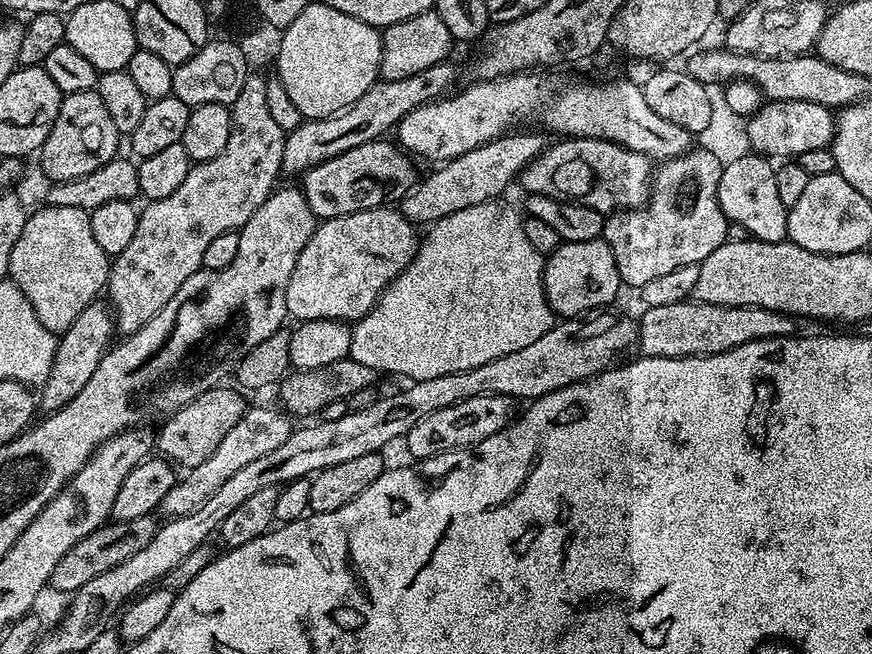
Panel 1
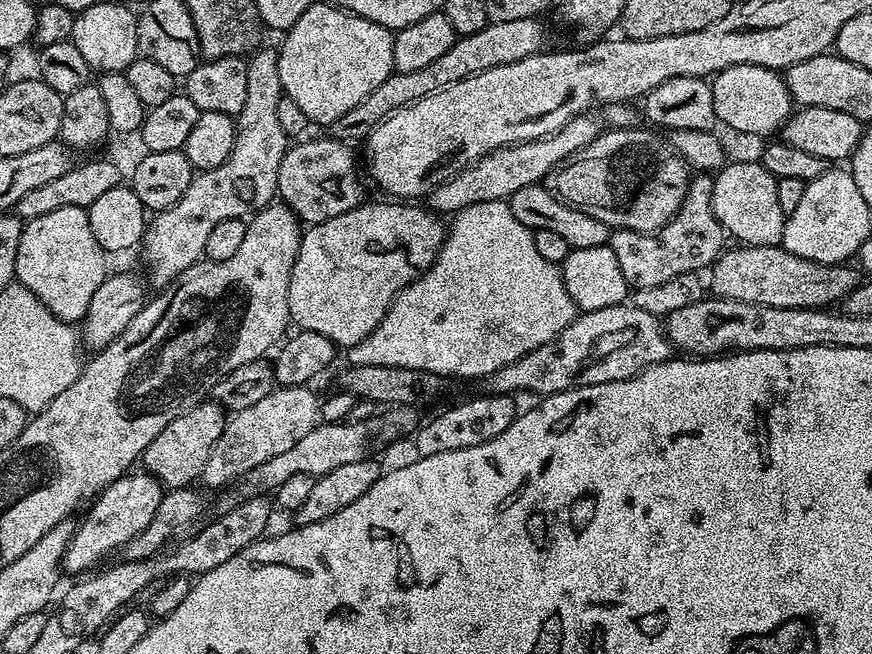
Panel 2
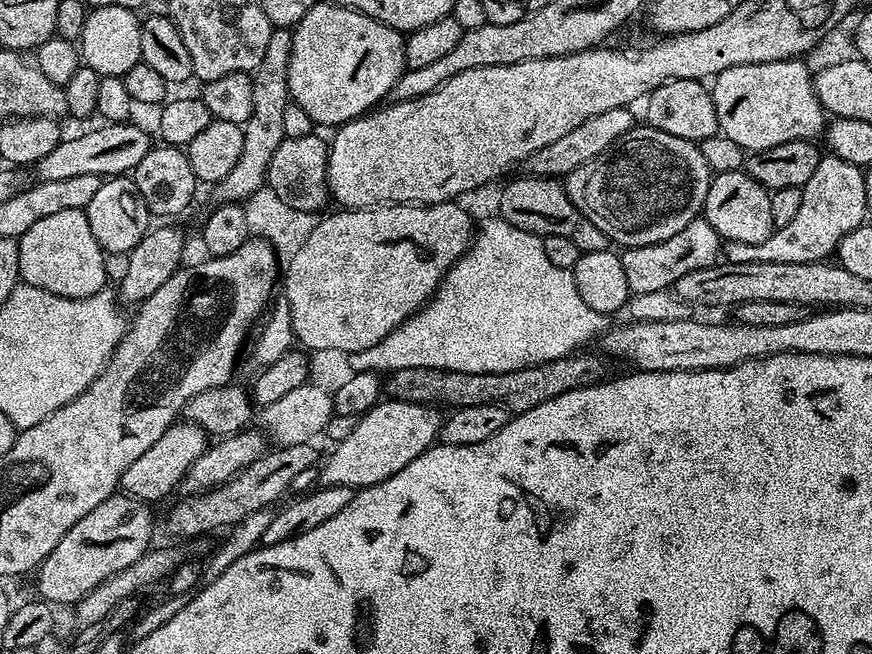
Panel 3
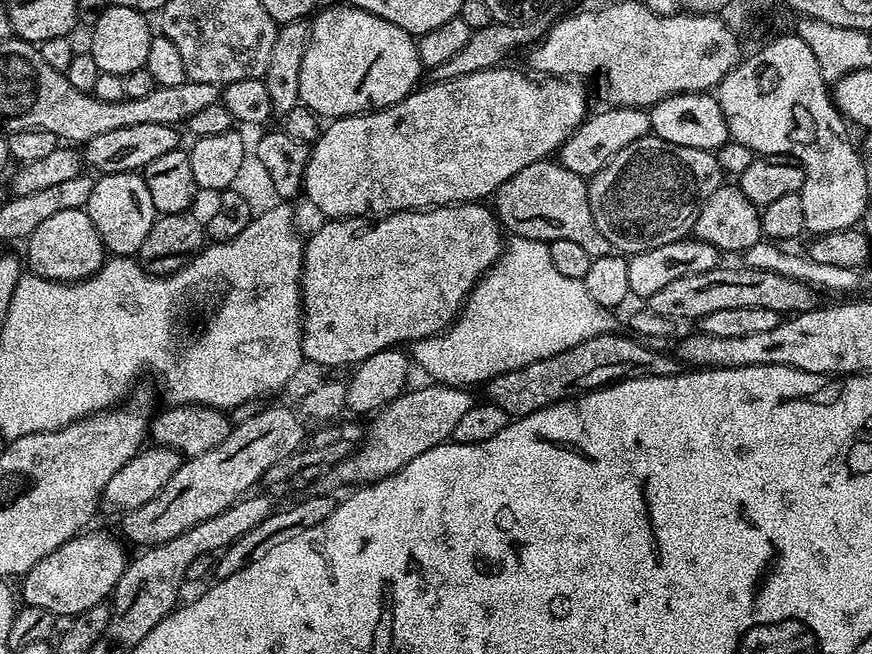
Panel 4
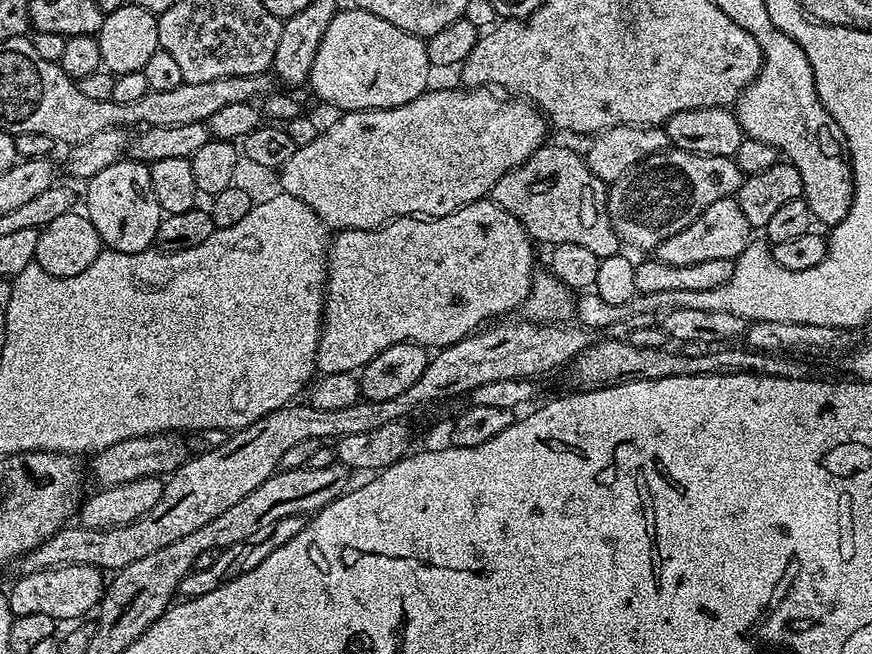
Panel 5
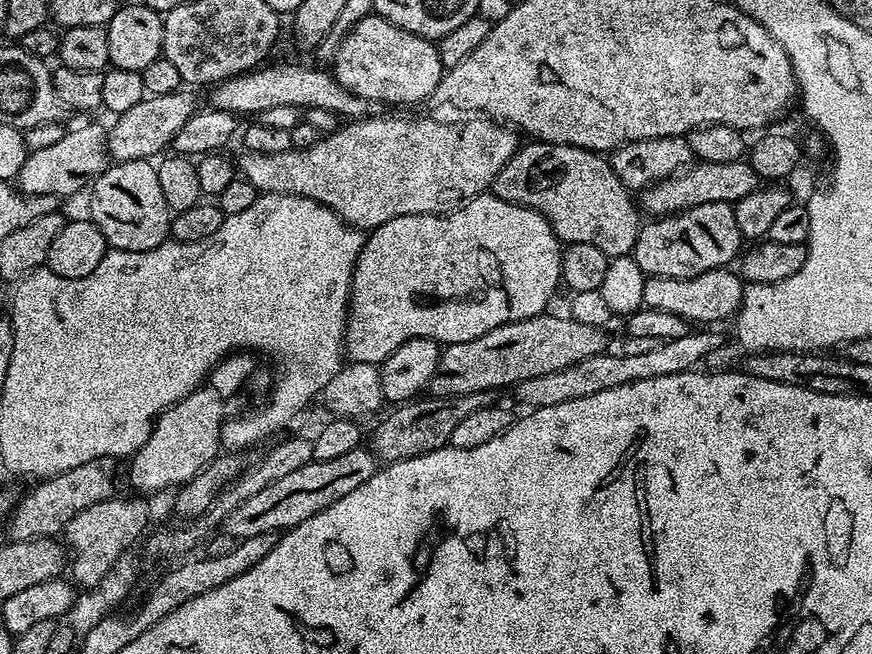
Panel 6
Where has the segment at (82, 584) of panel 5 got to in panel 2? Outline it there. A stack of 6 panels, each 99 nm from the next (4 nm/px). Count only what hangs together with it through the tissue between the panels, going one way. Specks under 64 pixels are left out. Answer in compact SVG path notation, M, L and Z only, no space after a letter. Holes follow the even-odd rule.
M147 470L129 471L118 477L109 488L105 488L99 496L91 501L88 513L81 524L75 525L72 541L64 555L63 571L84 574L95 569L99 560L104 560L112 551L123 549L125 544L134 539L154 518L154 510L158 510L158 502L162 502L166 491L163 484L158 483Z

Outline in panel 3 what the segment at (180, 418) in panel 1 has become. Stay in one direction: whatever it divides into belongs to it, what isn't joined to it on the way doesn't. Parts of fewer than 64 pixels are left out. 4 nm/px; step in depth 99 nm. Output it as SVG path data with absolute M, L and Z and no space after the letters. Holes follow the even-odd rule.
M187 422L171 424L166 434L162 434L162 438L158 438L158 442L150 446L150 450L146 450L137 460L130 462L126 474L122 474L120 479L123 495L133 496L145 502L166 499L175 488L179 489L183 485L184 476L190 470L190 466L194 466L194 462L202 458L204 449L209 447L209 444L209 437L200 425Z

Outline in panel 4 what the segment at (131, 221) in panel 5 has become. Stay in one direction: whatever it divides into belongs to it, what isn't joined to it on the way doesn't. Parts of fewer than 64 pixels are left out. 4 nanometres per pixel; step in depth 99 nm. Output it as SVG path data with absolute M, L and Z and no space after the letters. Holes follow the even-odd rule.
M110 172L101 175L92 185L86 211L90 222L94 222L94 230L98 230L105 249L112 256L129 258L139 253L142 242L146 242L146 234L150 234L158 215L150 198L150 190L146 190L146 182L140 172Z

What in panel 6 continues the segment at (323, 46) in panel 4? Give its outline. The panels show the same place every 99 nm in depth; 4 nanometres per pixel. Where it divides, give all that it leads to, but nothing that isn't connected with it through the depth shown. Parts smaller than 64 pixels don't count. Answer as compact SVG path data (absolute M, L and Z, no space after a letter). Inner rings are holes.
M375 14L359 20L344 35L334 57L335 64L334 75L338 83L362 98L375 103L377 100L380 104L416 104L427 96L428 99L435 97L438 82L446 71L433 41L418 34L410 34L410 30L402 30L386 18Z

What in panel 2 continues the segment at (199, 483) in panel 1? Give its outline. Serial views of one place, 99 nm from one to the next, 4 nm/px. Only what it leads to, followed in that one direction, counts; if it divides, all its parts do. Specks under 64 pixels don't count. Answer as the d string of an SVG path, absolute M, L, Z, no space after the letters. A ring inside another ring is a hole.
M277 386L270 394L266 394L266 398L254 402L254 406L235 413L225 423L222 438L214 442L210 458L206 458L203 487L220 488L223 484L234 483L235 480L237 483L246 473L254 470L254 466L262 466L262 462L270 462L270 458L275 458L290 450L290 446L302 442L302 438L306 438L306 434L310 434L310 430L314 430L321 423L321 397L315 396L310 389L312 388L308 386Z

